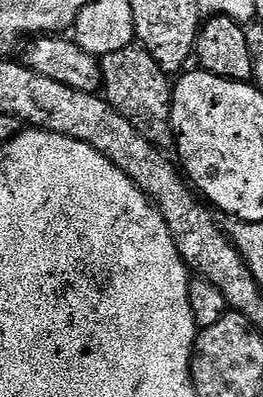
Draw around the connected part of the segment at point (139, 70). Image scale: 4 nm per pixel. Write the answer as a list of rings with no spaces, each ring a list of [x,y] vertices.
[[[132,46],[117,50],[117,54],[102,57],[103,75],[105,77],[105,98],[137,130],[148,133],[160,146],[175,143],[175,131],[171,125],[171,94],[173,80],[162,66],[153,58],[153,54],[142,46]]]

